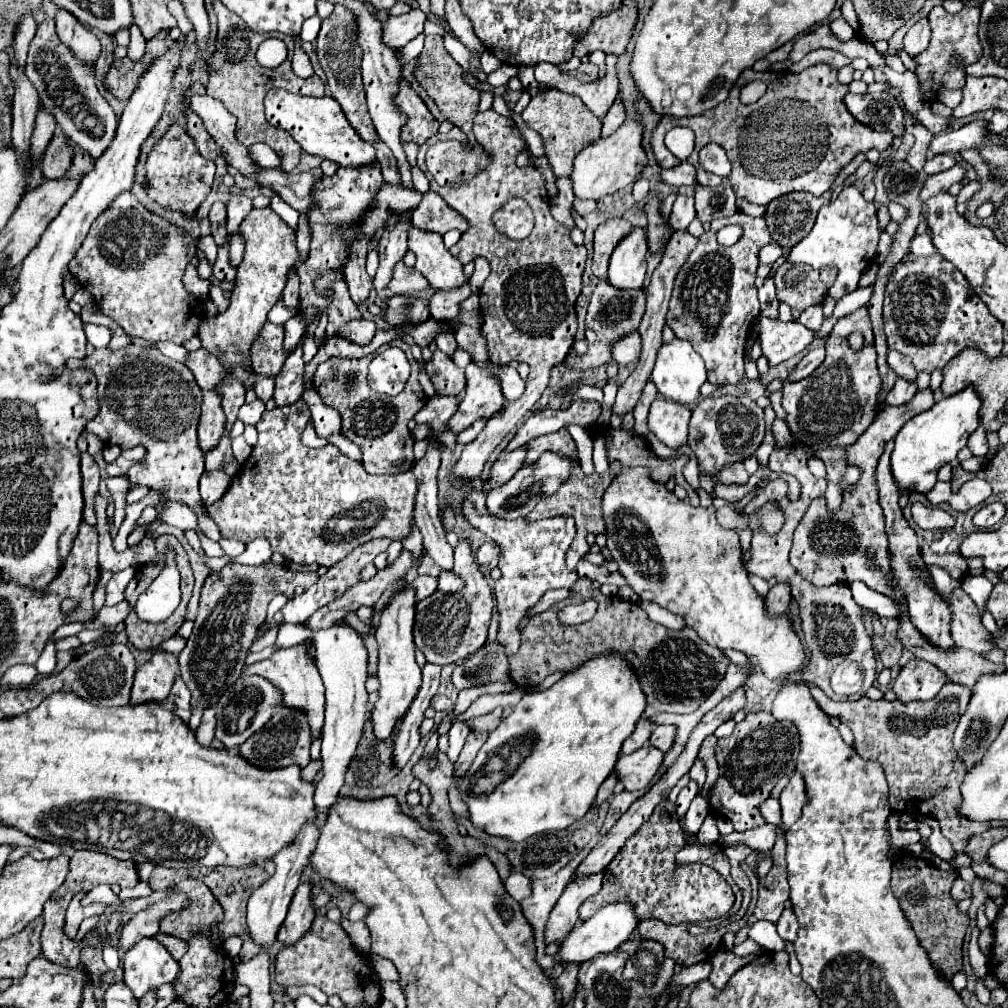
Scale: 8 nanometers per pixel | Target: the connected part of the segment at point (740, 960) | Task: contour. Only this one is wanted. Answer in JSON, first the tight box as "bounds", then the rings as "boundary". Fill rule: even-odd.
{"bounds":[710,951,760,989],"boundary":[[[718,951],[712,957],[712,973],[710,973],[710,983],[716,989],[724,989],[730,975],[736,973],[740,967],[744,967],[750,959],[756,959],[760,955],[746,955],[746,957],[736,957],[734,953],[726,953],[726,951]]]}

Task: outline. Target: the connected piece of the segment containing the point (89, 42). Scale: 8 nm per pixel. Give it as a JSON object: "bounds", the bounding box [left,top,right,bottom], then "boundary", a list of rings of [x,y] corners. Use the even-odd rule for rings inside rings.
{"bounds":[56,9,100,65],"boundary":[[[62,9],[56,15],[56,35],[58,39],[74,53],[74,57],[86,65],[94,65],[100,55],[98,37],[86,29],[76,17],[64,13]]]}

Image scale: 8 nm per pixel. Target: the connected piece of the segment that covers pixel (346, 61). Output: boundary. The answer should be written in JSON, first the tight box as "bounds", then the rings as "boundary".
{"bounds":[316,5,384,149],"boundary":[[[334,5],[334,11],[330,17],[322,21],[322,29],[316,39],[316,51],[320,65],[326,73],[326,83],[332,91],[332,97],[340,103],[348,123],[354,127],[354,131],[368,143],[372,143],[376,149],[384,149],[384,143],[380,137],[376,137],[376,129],[372,129],[372,119],[368,117],[368,107],[366,107],[366,91],[362,85],[362,75],[360,75],[360,63],[362,63],[362,47],[358,45],[358,25],[356,25],[356,15],[346,9],[344,5]]]}

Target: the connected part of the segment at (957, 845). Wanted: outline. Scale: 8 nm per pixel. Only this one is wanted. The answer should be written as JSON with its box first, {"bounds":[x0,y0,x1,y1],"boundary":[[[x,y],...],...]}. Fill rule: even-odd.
{"bounds":[806,681,990,853],"boundary":[[[946,681],[944,687],[940,689],[940,693],[936,697],[932,697],[930,701],[910,701],[910,703],[902,703],[902,701],[886,701],[886,699],[858,699],[858,701],[832,701],[824,695],[824,691],[820,691],[816,685],[806,683],[814,701],[820,705],[820,709],[832,719],[840,719],[840,723],[848,725],[850,731],[854,733],[856,739],[856,753],[862,759],[870,759],[870,761],[878,761],[886,773],[886,781],[890,787],[890,795],[888,795],[888,805],[892,809],[892,813],[910,813],[914,817],[934,817],[940,823],[940,831],[942,835],[954,845],[954,849],[958,853],[966,853],[966,845],[970,841],[970,837],[984,833],[990,822],[970,821],[964,817],[958,816],[956,813],[956,805],[960,803],[960,781],[964,779],[966,773],[966,765],[962,759],[958,759],[958,753],[954,749],[952,743],[952,735],[956,729],[956,723],[960,721],[964,709],[968,707],[968,697],[972,695],[968,687]]]}

